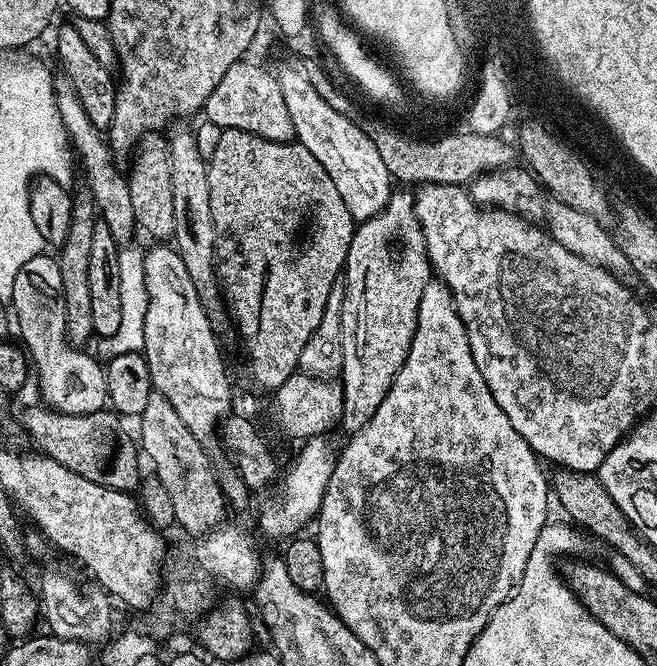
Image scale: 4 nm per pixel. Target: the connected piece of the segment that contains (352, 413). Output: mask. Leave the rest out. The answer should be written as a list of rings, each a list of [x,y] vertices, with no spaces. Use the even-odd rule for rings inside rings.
[[[408,190],[393,191],[386,206],[374,218],[355,225],[348,261],[344,263],[342,283],[344,301],[342,302],[342,366],[338,377],[344,389],[344,414],[342,428],[354,434],[374,418],[374,410],[382,406],[382,398],[392,388],[398,370],[406,362],[410,342],[416,333],[418,306],[428,281],[433,279],[434,269],[428,260],[426,242],[422,226],[416,217],[416,202]]]

